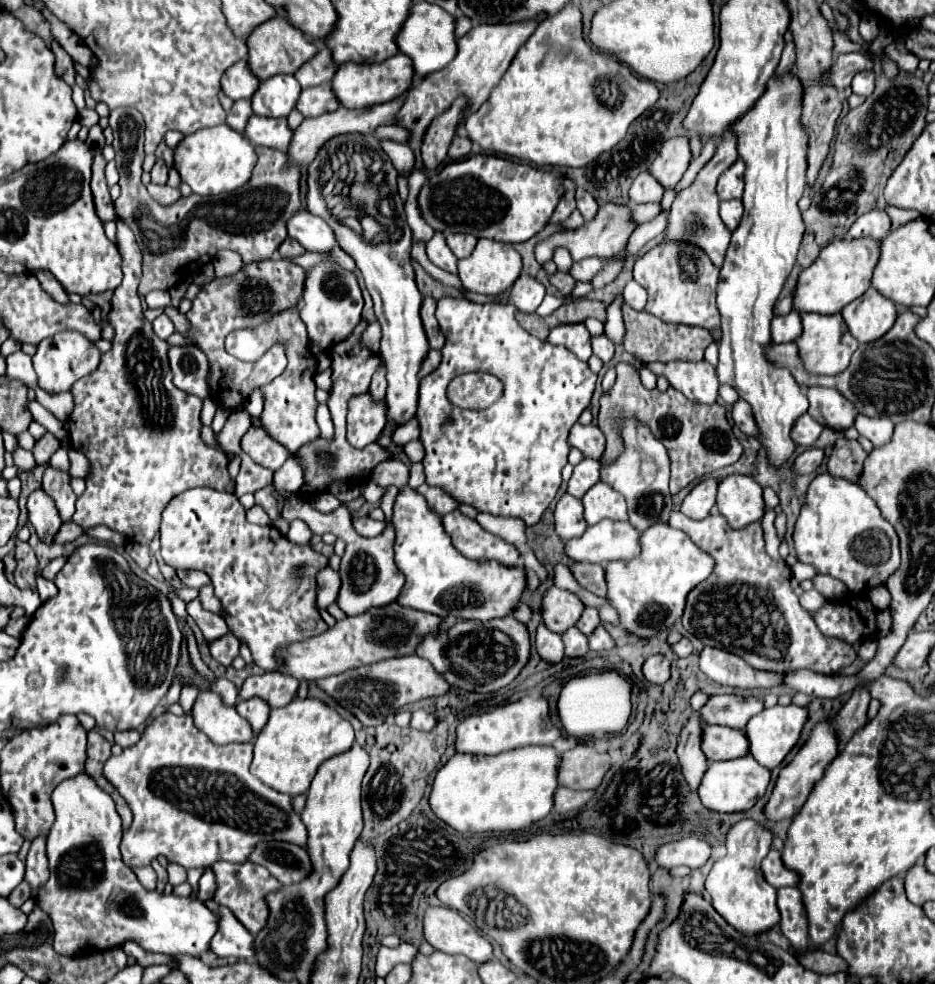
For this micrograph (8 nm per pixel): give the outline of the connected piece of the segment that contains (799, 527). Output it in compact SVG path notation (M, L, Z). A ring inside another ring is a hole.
M829 472L815 476L811 482L795 524L793 540L799 562L813 564L819 574L841 580L853 594L865 594L885 584L895 568L899 568L899 538L881 516L875 500L857 484L835 478Z

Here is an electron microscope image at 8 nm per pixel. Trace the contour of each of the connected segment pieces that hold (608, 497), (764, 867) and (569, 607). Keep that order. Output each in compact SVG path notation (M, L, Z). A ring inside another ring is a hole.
M599 482L593 488L589 488L581 502L585 506L583 518L585 518L587 526L593 526L593 524L597 524L605 518L609 518L609 520L627 520L625 498L619 496L619 492L615 492L605 482Z
M769 850L769 854L765 856L765 860L761 862L761 872L765 876L765 880L773 886L773 888L781 888L781 886L797 886L799 876L793 874L791 870L783 868L781 862L781 854L777 850Z
M557 586L547 588L541 598L543 624L557 634L563 634L567 628L571 628L583 614L583 608L583 602L573 592L561 590Z

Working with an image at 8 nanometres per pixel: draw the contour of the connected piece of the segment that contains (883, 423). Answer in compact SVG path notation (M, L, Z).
M857 414L855 428L861 436L869 438L873 442L873 446L879 446L879 444L885 444L887 438L891 438L893 422L887 418L871 418L865 414Z

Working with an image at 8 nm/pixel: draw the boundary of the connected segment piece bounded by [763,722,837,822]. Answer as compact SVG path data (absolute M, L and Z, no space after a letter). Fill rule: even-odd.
M821 722L813 728L811 732L811 738L807 740L807 744L799 750L799 754L793 758L791 764L787 764L779 778L777 778L777 784L773 788L773 794L771 798L767 800L765 808L763 808L763 814L771 820L771 822L779 822L783 818L795 818L797 812L801 810L801 806L805 804L805 800L809 798L815 782L823 776L825 768L833 762L833 758L837 756L837 744L835 744L835 730L831 726L831 722Z

